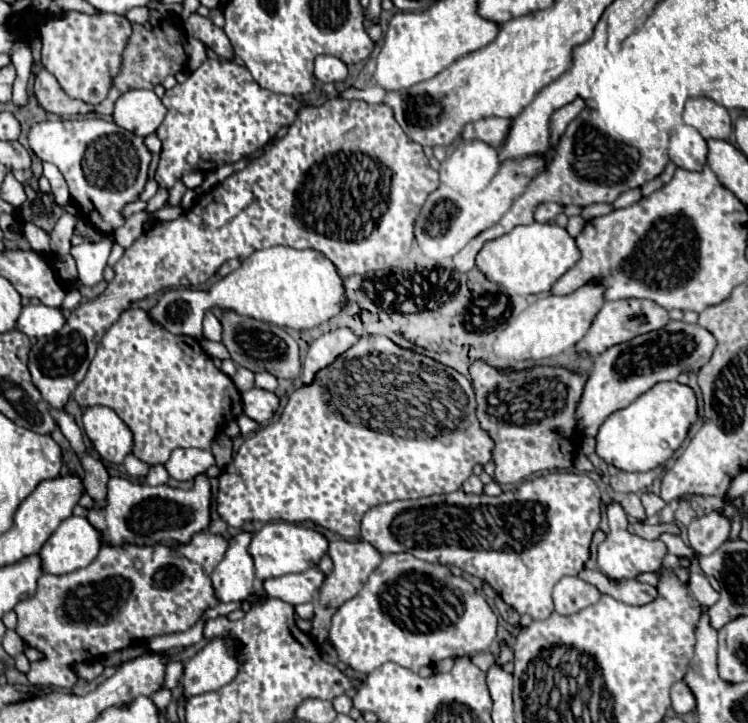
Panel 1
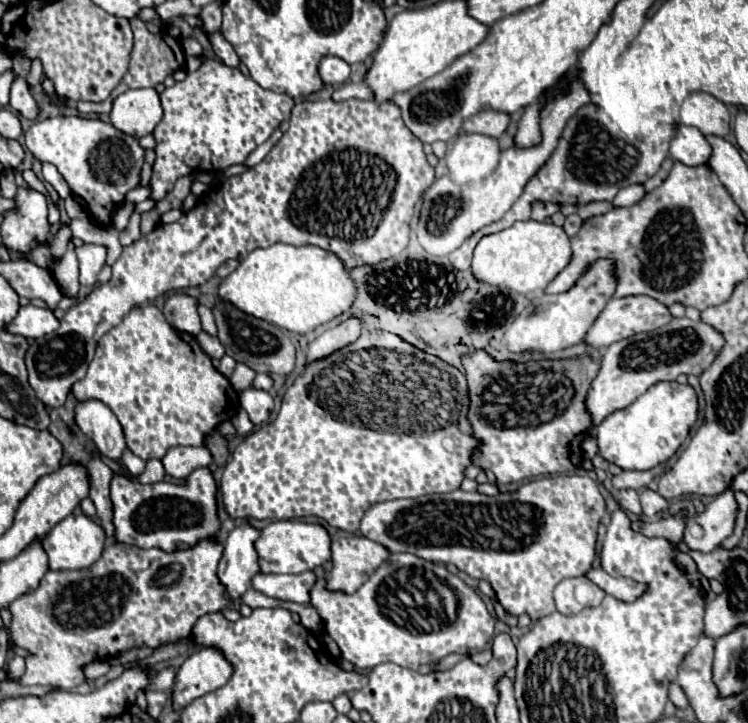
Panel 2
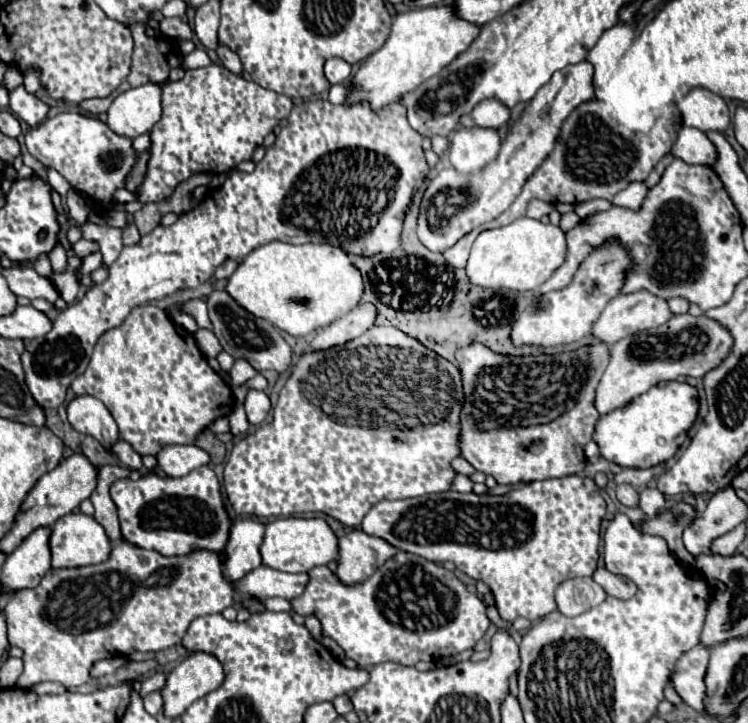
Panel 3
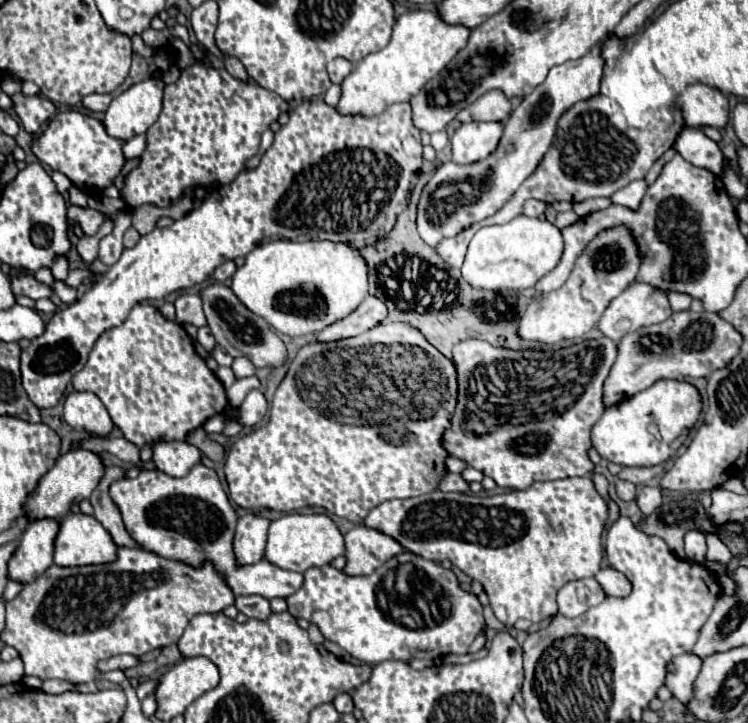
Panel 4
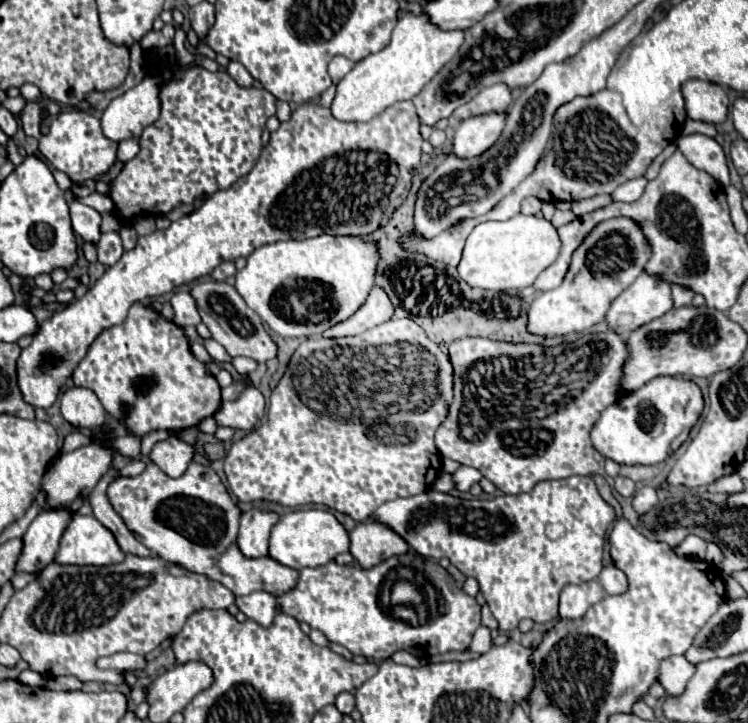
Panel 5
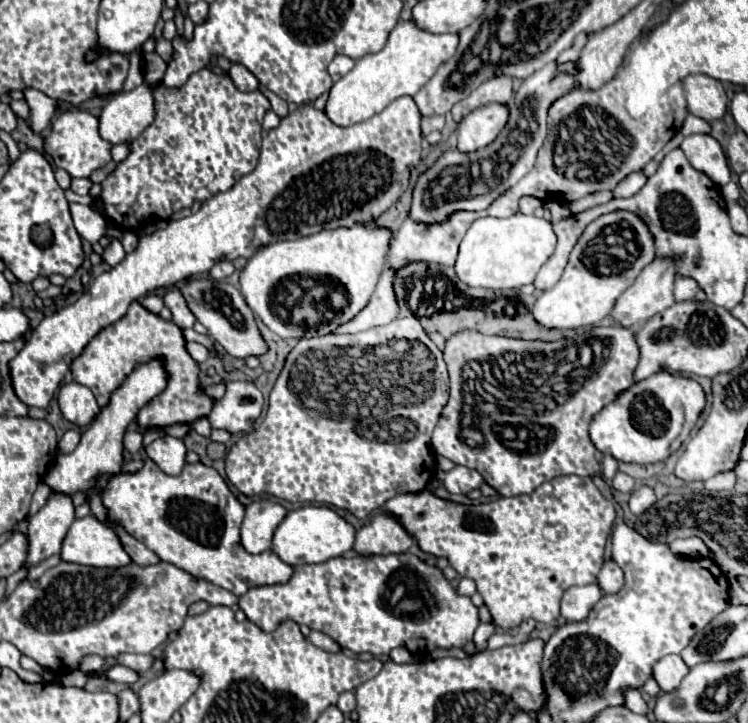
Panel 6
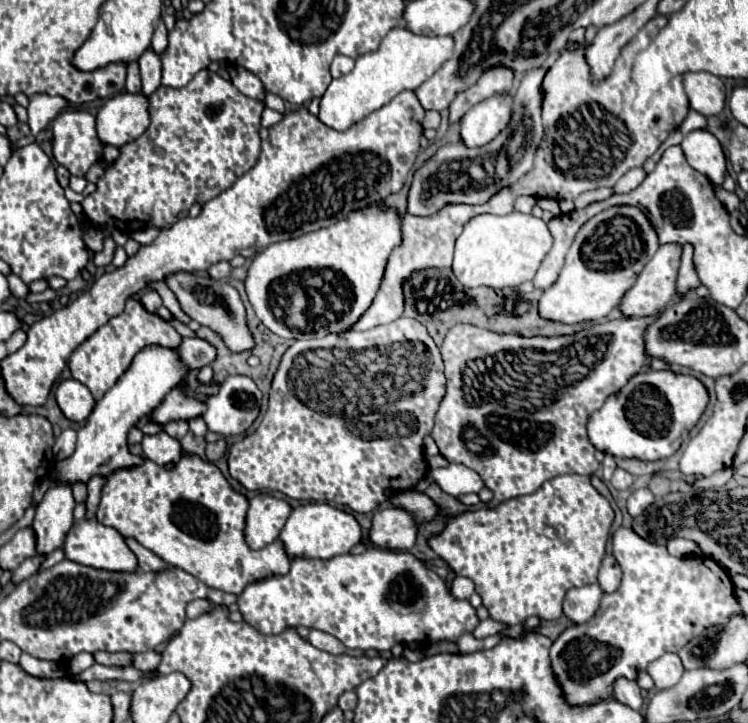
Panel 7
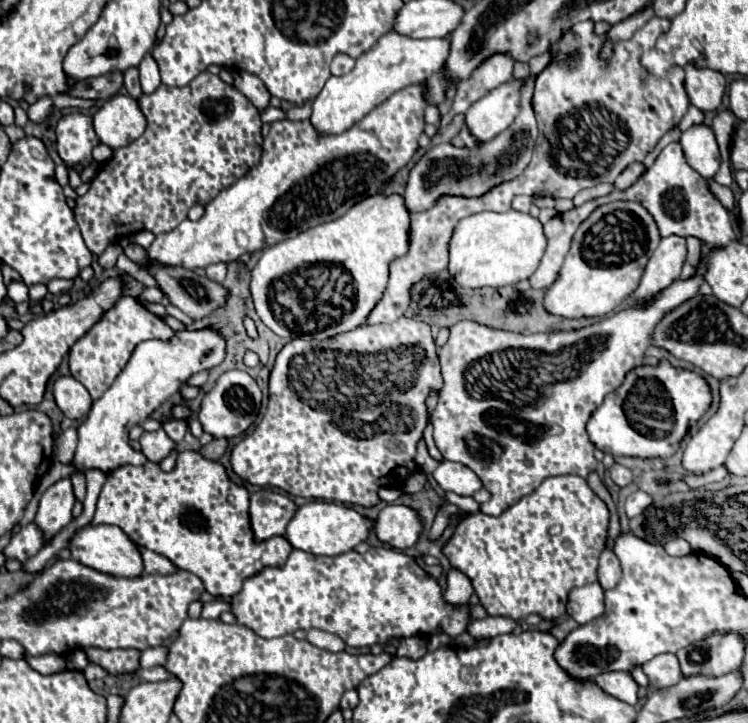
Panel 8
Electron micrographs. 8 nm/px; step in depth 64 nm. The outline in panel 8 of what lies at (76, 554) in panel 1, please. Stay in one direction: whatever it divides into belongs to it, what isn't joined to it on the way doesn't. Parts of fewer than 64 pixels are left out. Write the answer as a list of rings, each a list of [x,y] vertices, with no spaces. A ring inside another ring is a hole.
[[[84,526],[76,532],[76,536],[70,540],[68,548],[72,550],[72,558],[78,560],[84,566],[90,566],[98,572],[112,574],[112,576],[142,576],[144,564],[140,556],[140,548],[130,536],[116,526]]]

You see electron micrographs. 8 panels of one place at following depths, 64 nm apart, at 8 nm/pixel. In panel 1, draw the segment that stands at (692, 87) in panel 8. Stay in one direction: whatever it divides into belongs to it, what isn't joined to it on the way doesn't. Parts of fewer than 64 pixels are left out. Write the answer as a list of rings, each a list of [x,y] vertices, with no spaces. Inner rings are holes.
[[[704,96],[688,100],[682,118],[688,126],[694,126],[706,140],[708,138],[726,140],[732,132],[732,120],[728,110]]]

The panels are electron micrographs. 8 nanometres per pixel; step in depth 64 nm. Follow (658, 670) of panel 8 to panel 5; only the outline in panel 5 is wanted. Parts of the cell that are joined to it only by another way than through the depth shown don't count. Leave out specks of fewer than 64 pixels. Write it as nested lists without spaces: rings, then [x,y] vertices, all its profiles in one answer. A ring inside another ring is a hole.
[[[670,656],[660,662],[658,682],[664,686],[666,694],[680,696],[686,688],[686,682],[692,678],[696,666],[690,664],[684,656]]]

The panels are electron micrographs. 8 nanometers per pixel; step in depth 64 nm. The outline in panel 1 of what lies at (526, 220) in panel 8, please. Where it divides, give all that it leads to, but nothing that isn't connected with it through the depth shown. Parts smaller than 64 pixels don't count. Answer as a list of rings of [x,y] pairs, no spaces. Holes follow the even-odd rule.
[[[532,222],[526,226],[516,226],[512,232],[496,240],[488,240],[476,256],[476,266],[488,280],[502,284],[516,294],[540,294],[548,292],[552,284],[576,264],[578,258],[580,252],[574,238],[570,238],[564,228],[556,224]]]

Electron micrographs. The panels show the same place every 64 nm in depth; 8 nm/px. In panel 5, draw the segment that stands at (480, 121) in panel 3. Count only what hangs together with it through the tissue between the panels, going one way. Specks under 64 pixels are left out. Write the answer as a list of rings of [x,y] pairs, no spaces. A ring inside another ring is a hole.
[[[492,84],[488,88],[482,88],[468,104],[456,108],[454,118],[466,120],[470,116],[488,114],[488,112],[506,112],[508,104],[512,102],[510,88],[506,84]]]

